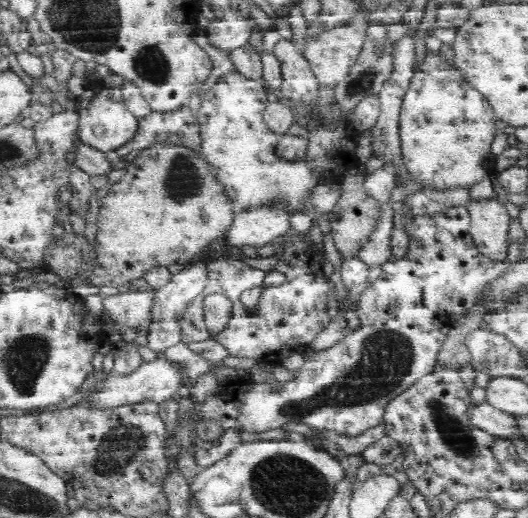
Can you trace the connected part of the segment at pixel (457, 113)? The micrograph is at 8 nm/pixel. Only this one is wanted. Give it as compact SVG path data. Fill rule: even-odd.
M427 52L411 78L401 106L401 160L424 189L471 188L501 168L501 159L491 152L497 136L495 122L490 103L470 88L452 63L439 53Z

